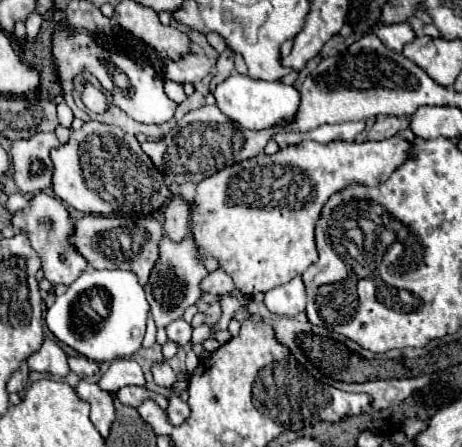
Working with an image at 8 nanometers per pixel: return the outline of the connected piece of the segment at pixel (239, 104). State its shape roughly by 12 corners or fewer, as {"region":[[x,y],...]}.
{"region":[[224,79],[214,97],[252,131],[294,121],[300,91],[282,81]]}

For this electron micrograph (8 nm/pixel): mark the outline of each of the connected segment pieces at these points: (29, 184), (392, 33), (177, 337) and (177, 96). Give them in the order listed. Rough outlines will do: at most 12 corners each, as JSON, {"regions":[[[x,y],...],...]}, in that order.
{"regions":[[[54,133],[12,143],[12,177],[20,193],[52,187]],[[408,23],[376,25],[376,37],[396,53],[416,35]],[[184,319],[166,327],[168,341],[178,347],[190,343],[192,327]],[[164,81],[164,91],[172,101],[186,99],[184,87]]]}

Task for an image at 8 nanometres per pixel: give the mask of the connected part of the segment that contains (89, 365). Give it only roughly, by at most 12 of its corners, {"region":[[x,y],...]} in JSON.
{"region":[[82,357],[68,359],[70,369],[82,379],[100,373],[98,363]]}

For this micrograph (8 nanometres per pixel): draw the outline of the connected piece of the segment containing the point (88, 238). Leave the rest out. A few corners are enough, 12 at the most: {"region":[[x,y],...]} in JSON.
{"region":[[84,215],[72,247],[94,269],[132,271],[140,285],[158,261],[154,217]]}

